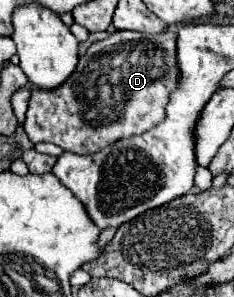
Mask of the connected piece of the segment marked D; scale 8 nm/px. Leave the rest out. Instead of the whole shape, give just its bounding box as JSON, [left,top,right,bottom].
[25,30,179,154]

